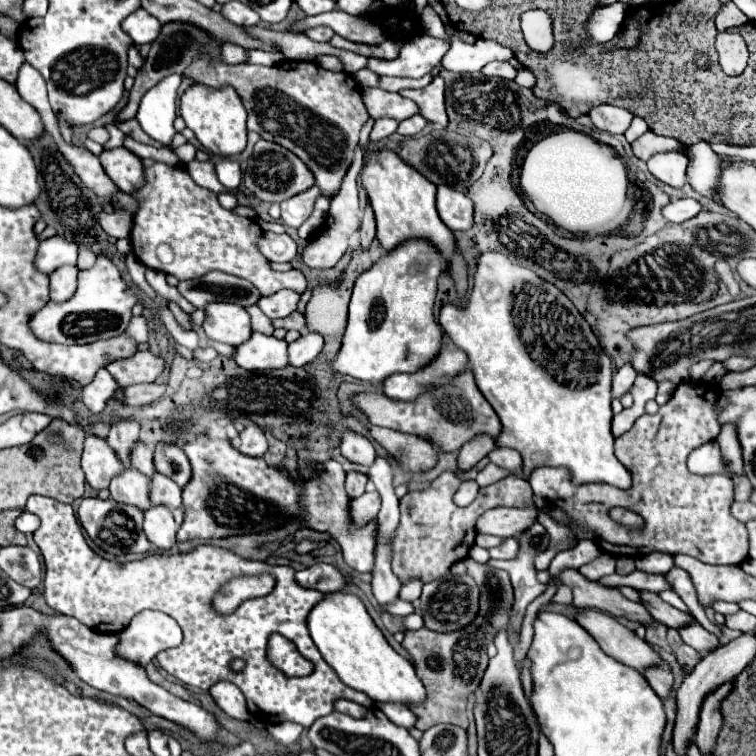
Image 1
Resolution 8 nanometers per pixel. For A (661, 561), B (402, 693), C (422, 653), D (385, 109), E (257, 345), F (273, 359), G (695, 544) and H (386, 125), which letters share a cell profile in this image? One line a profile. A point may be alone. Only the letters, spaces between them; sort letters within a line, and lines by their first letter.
A
B
C
D
E F
G
H

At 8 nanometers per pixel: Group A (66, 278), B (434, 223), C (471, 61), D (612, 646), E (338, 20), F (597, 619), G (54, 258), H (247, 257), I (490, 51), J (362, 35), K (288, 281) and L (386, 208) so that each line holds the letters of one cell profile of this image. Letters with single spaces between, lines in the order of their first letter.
A
B L
C I
D F
E J
G
H K

